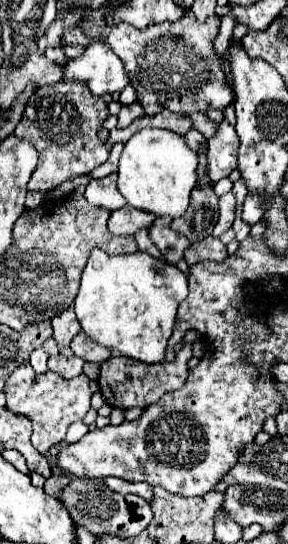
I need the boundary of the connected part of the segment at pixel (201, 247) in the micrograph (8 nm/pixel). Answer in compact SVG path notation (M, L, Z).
M205 238L199 242L193 242L185 252L183 258L187 260L189 266L193 266L199 260L215 260L215 262L223 262L227 258L227 248L219 238Z

